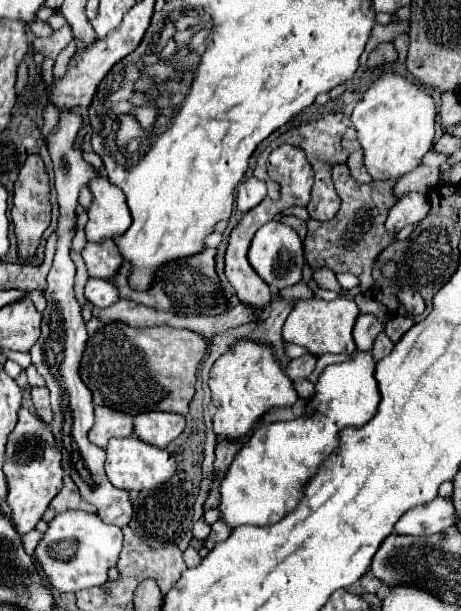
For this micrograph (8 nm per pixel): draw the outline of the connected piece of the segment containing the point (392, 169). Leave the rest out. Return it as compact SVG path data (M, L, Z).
M383 74L371 88L365 92L363 100L355 106L351 114L351 122L357 130L357 140L363 148L363 164L373 180L395 180L411 170L415 170L421 164L421 158L431 150L435 140L435 102L431 98L431 92L421 88L419 84L413 84L411 80L405 80L403 76L395 74Z

